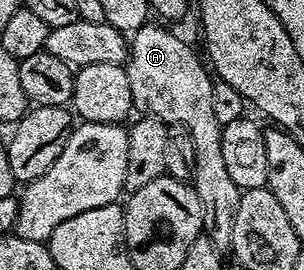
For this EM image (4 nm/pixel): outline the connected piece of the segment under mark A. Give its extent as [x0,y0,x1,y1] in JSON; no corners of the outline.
[125,23,240,251]

